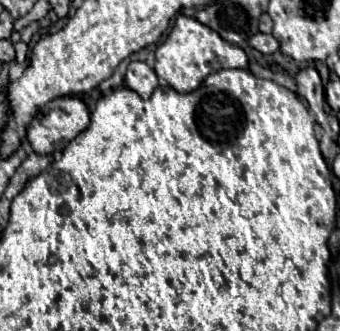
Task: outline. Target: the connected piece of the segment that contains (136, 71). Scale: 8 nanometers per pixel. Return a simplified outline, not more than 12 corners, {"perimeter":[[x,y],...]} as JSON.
{"perimeter":[[130,61],[126,85],[142,99],[158,87],[154,69],[144,61]]}

